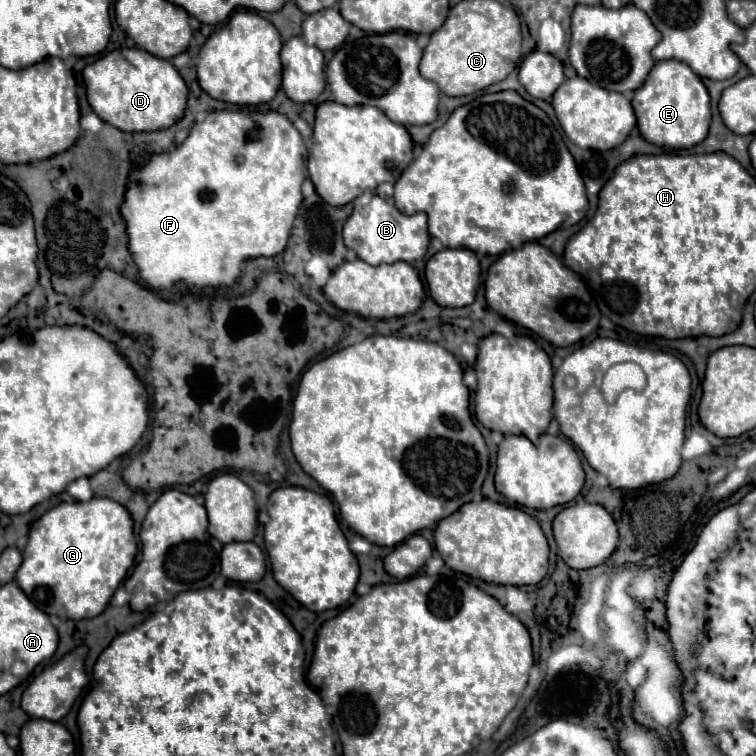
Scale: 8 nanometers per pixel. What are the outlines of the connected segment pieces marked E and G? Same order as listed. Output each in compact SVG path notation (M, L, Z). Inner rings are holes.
M680 60L656 62L644 84L634 92L632 108L636 112L638 130L650 144L684 150L700 144L708 134L710 124L710 96L700 76Z
M110 498L62 502L32 524L16 582L46 614L72 620L94 618L134 566L136 540L132 532L128 510Z

